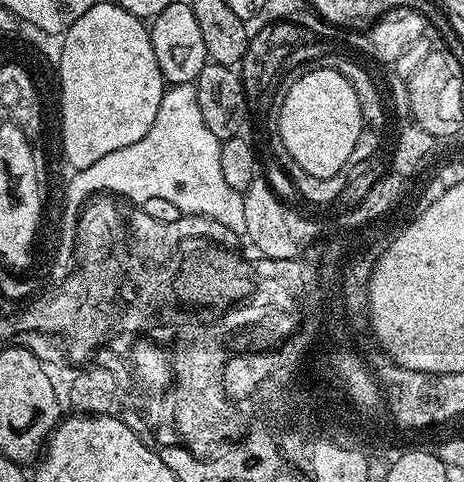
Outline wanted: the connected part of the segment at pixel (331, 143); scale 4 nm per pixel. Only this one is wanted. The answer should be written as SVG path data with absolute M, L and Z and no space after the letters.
M324 65L303 70L291 83L282 106L278 109L276 130L282 138L281 150L289 154L305 172L312 173L318 178L328 178L340 173L356 146L361 129L362 111L354 88L342 73L328 69Z

